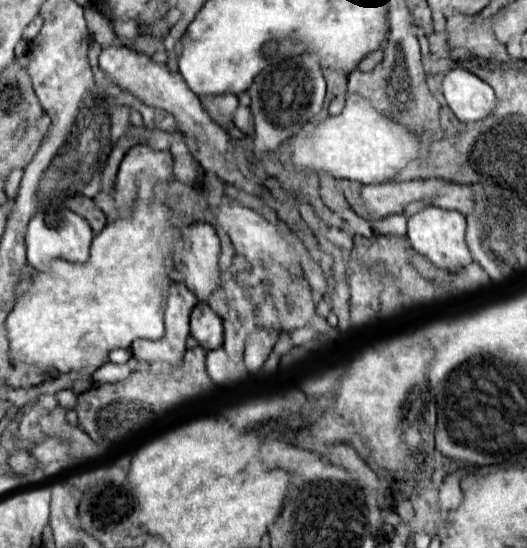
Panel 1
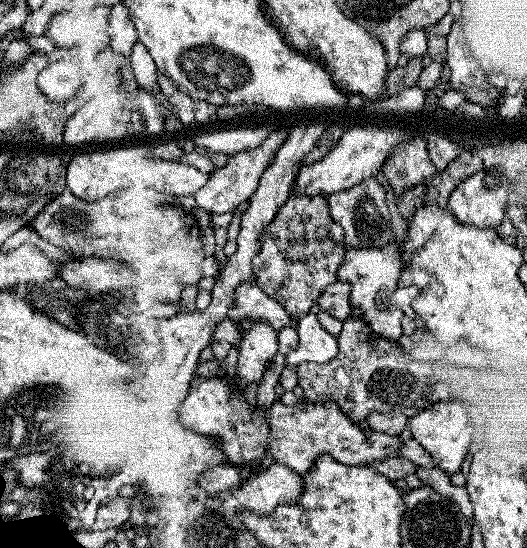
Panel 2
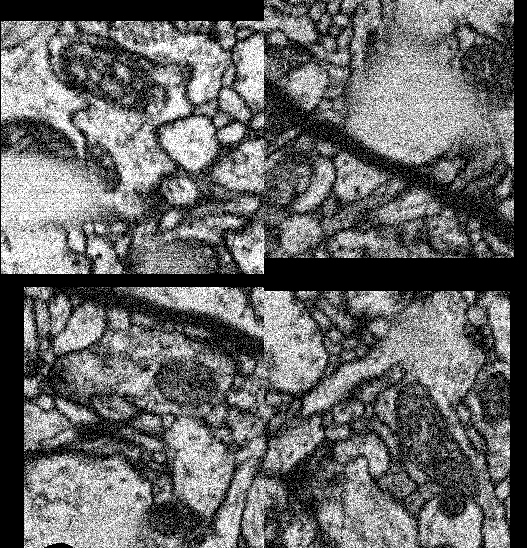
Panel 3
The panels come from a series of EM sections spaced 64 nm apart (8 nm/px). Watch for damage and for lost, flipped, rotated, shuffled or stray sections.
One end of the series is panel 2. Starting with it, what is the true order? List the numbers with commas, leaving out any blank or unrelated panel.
2, 1, 3

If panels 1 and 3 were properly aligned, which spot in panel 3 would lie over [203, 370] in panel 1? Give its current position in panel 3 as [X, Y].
[110, 325]

